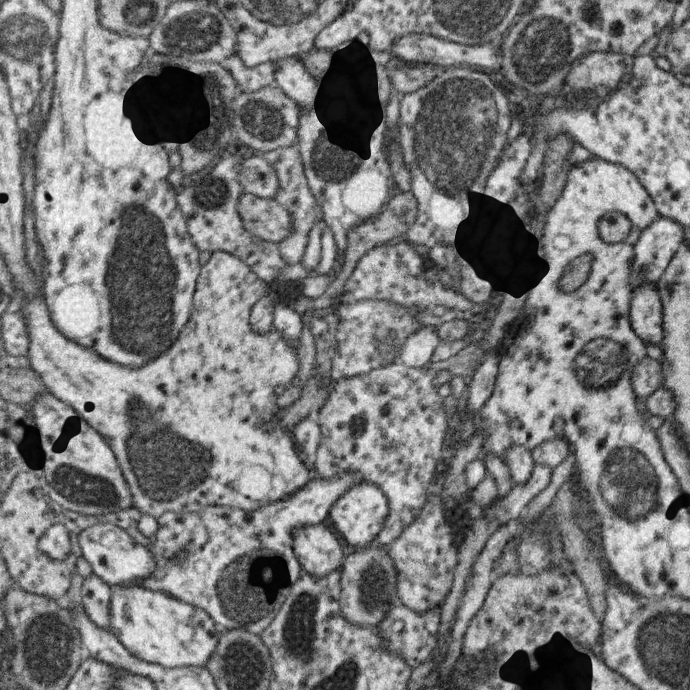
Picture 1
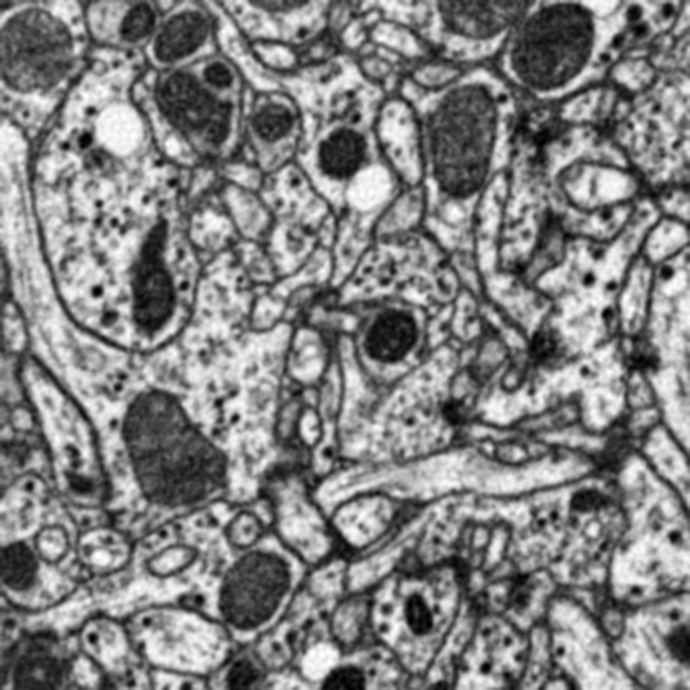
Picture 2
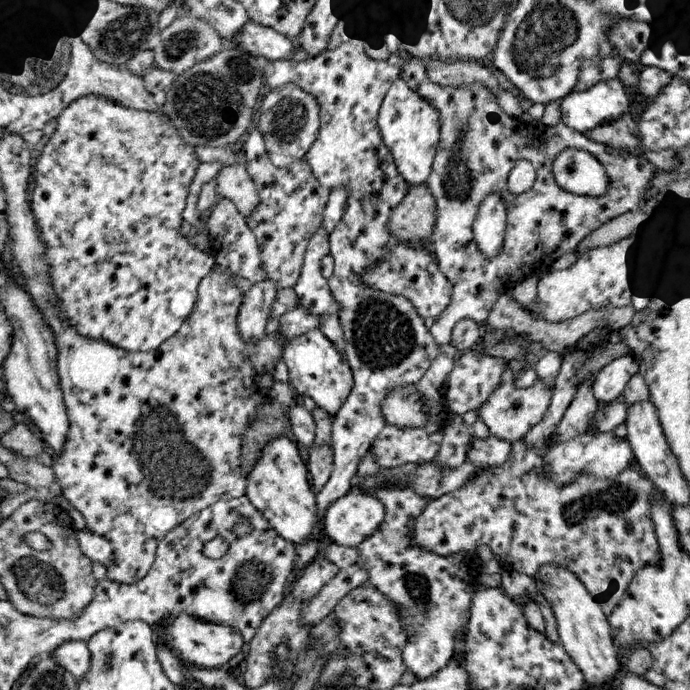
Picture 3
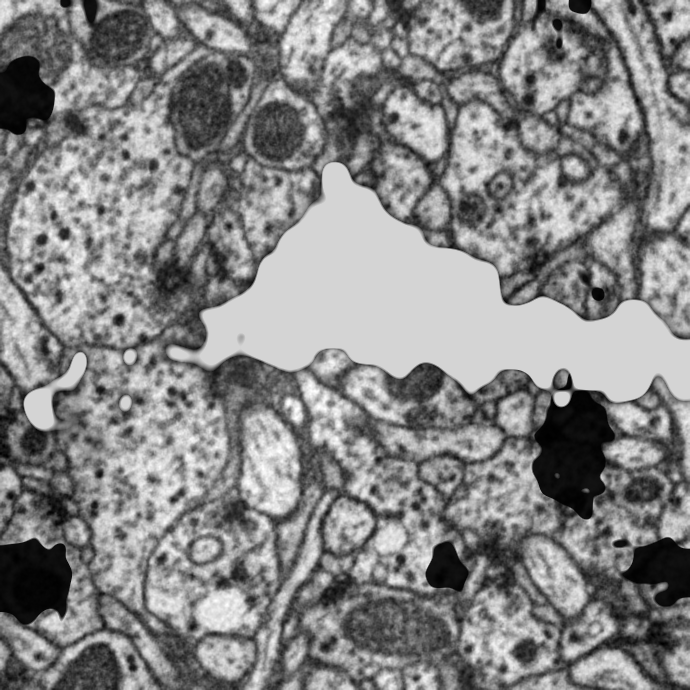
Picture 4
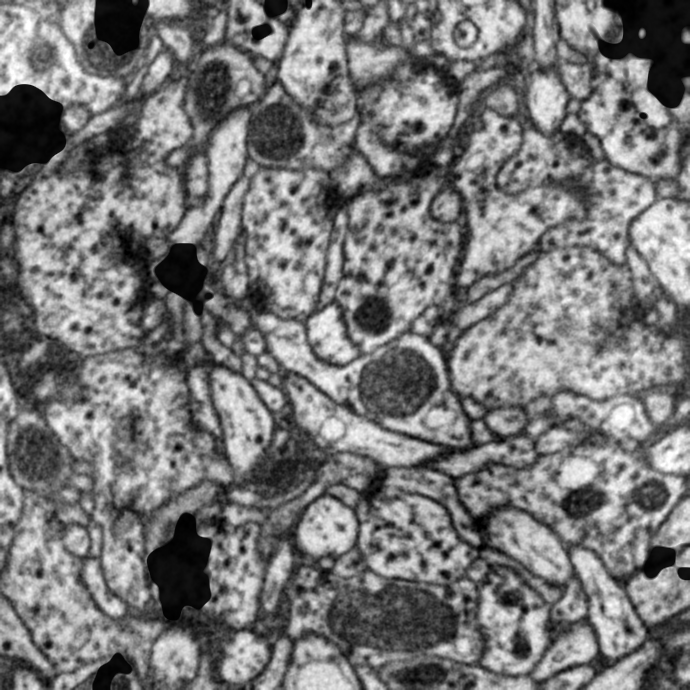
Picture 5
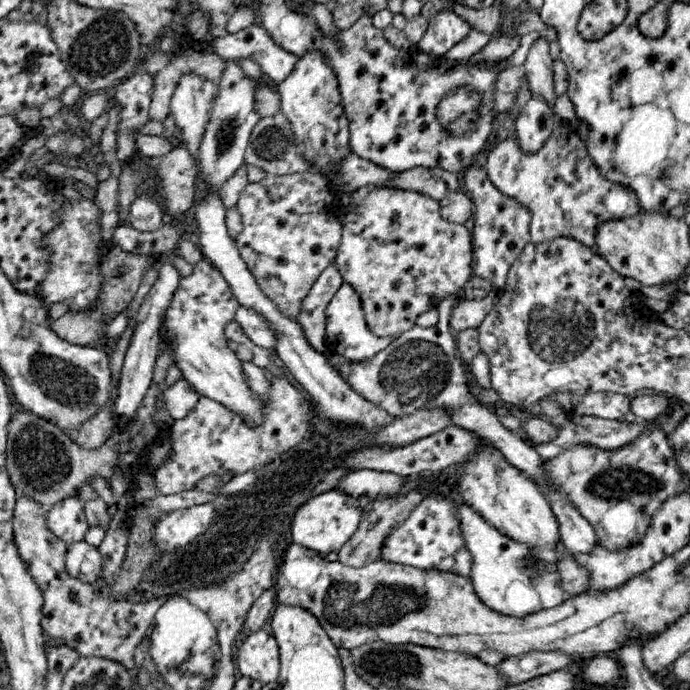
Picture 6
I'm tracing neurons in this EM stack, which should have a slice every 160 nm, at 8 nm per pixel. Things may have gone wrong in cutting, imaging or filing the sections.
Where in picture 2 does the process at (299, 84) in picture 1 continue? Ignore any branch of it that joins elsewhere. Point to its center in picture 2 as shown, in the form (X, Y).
(275, 55)

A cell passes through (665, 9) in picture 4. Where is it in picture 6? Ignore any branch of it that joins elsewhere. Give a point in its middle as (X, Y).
(660, 151)

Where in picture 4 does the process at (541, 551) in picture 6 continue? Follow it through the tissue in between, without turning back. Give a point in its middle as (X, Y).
(501, 642)

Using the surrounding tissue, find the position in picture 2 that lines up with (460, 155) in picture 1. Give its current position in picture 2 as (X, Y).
(464, 149)

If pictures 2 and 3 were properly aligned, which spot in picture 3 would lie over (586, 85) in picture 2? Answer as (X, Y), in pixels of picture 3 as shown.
(577, 81)

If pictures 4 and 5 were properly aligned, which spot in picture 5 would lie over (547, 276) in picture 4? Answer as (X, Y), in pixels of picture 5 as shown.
(553, 269)

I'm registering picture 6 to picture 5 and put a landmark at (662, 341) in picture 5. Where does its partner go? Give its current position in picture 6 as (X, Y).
(648, 346)

